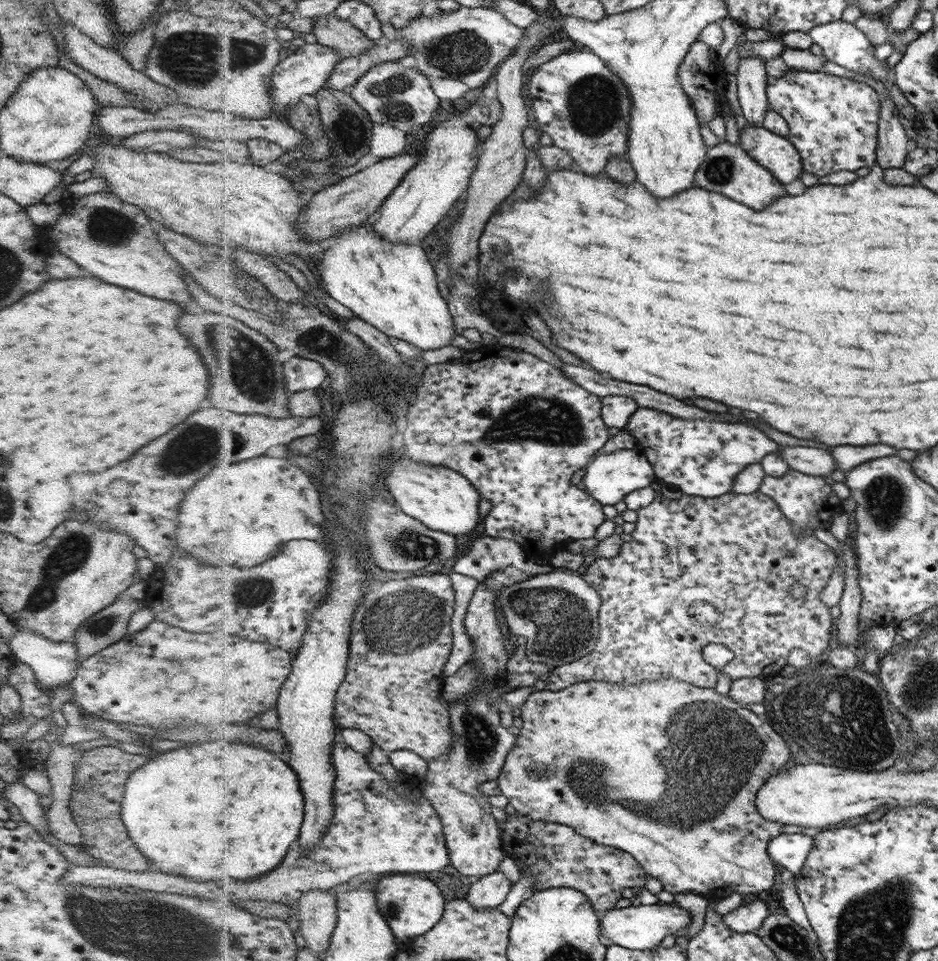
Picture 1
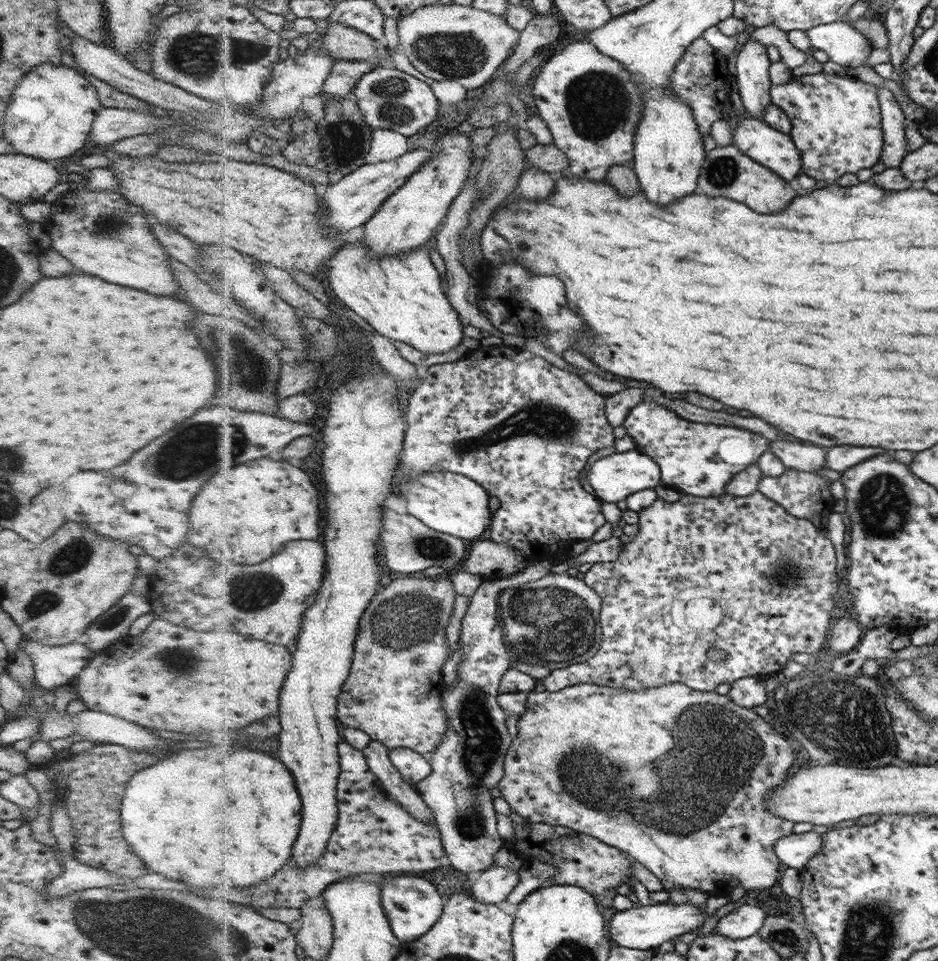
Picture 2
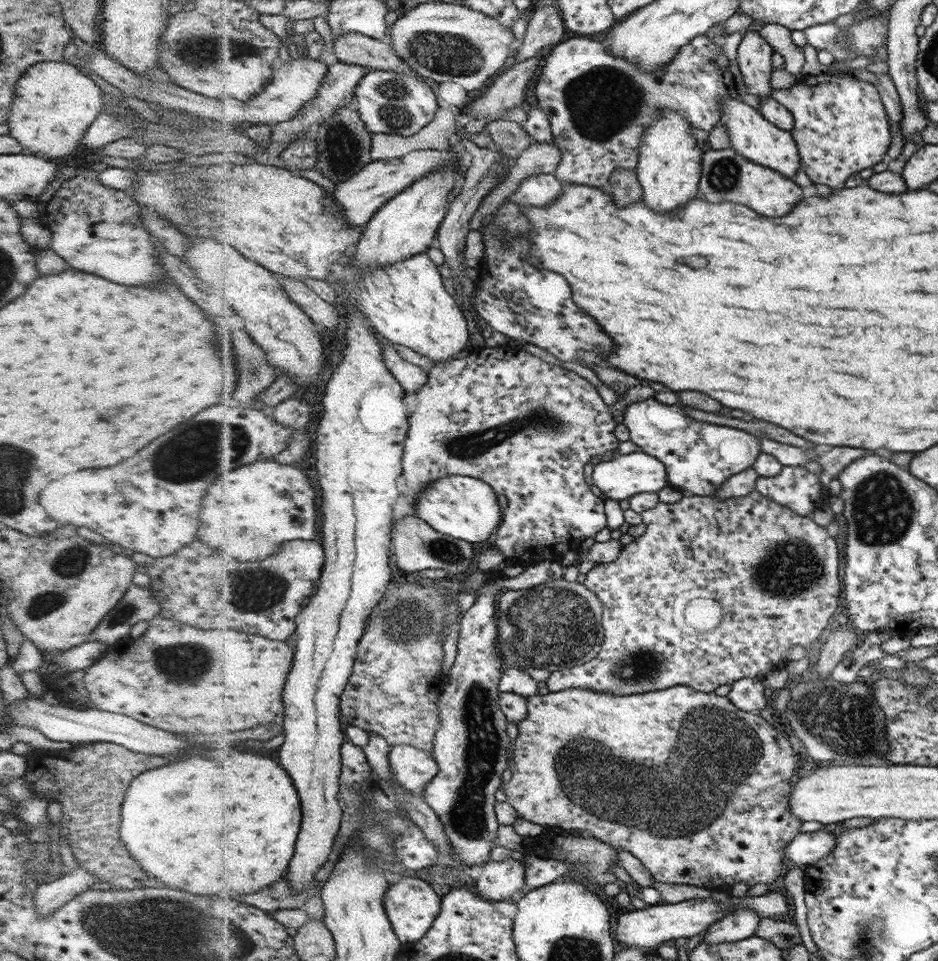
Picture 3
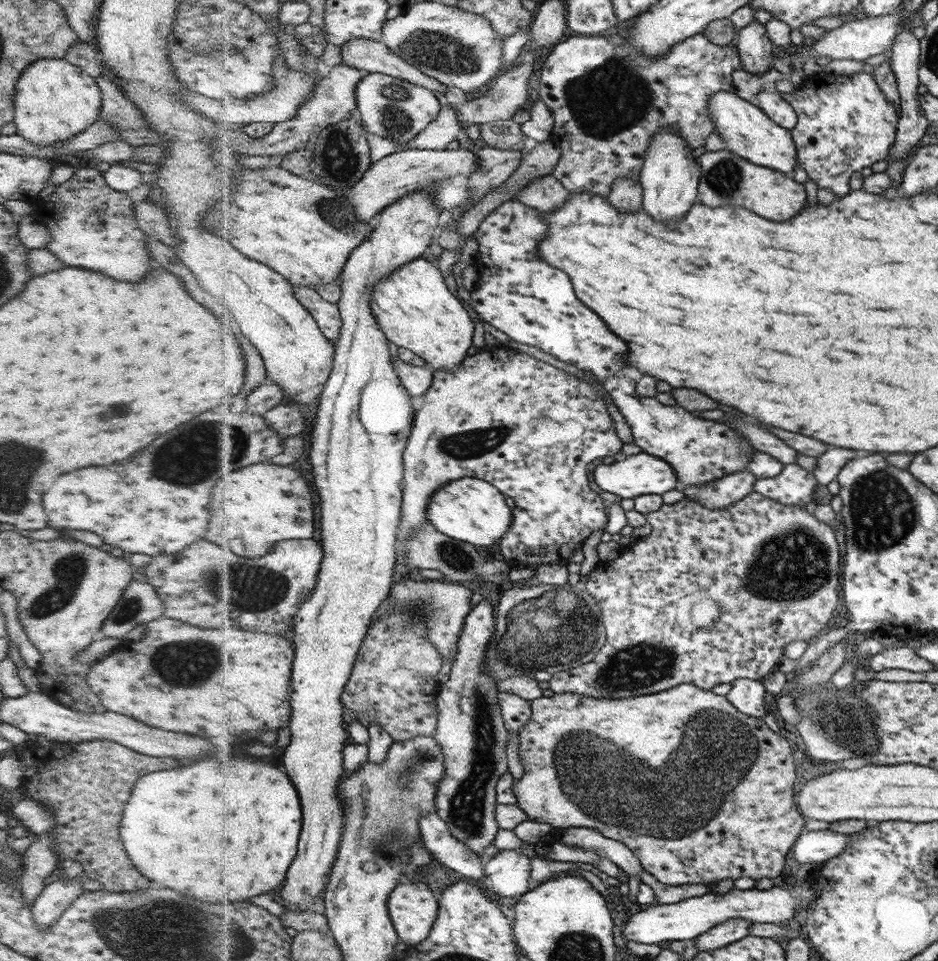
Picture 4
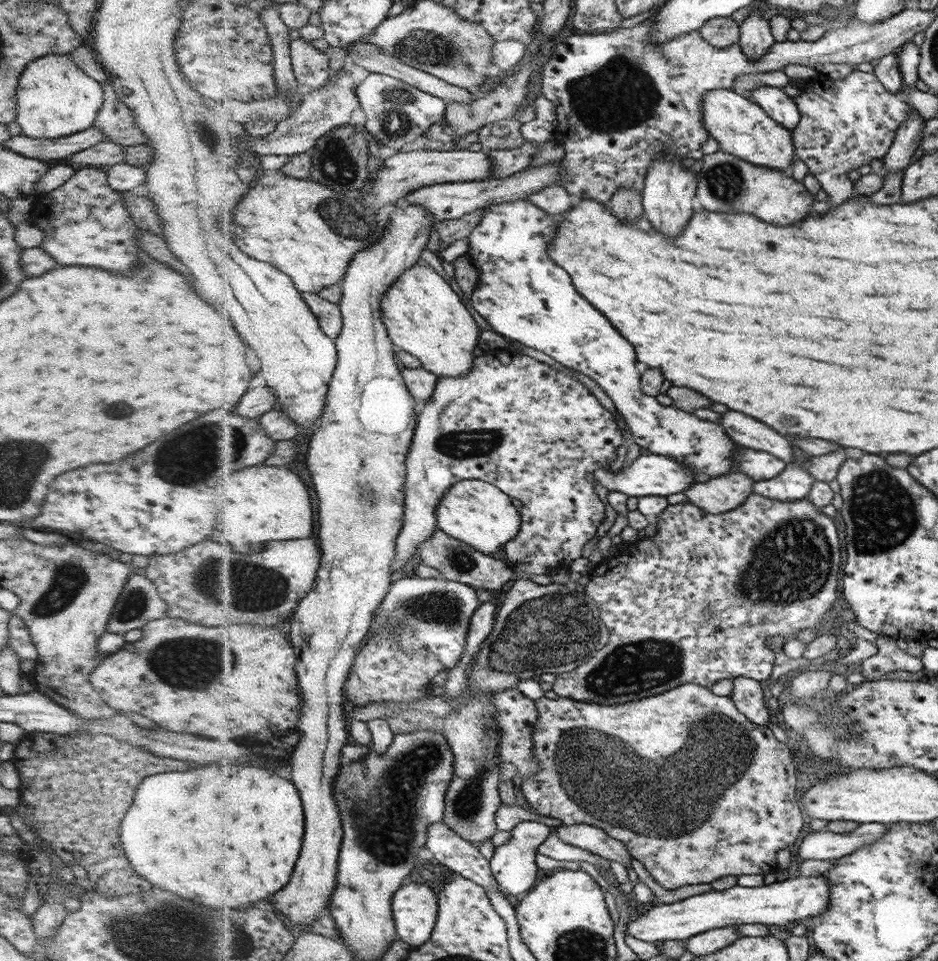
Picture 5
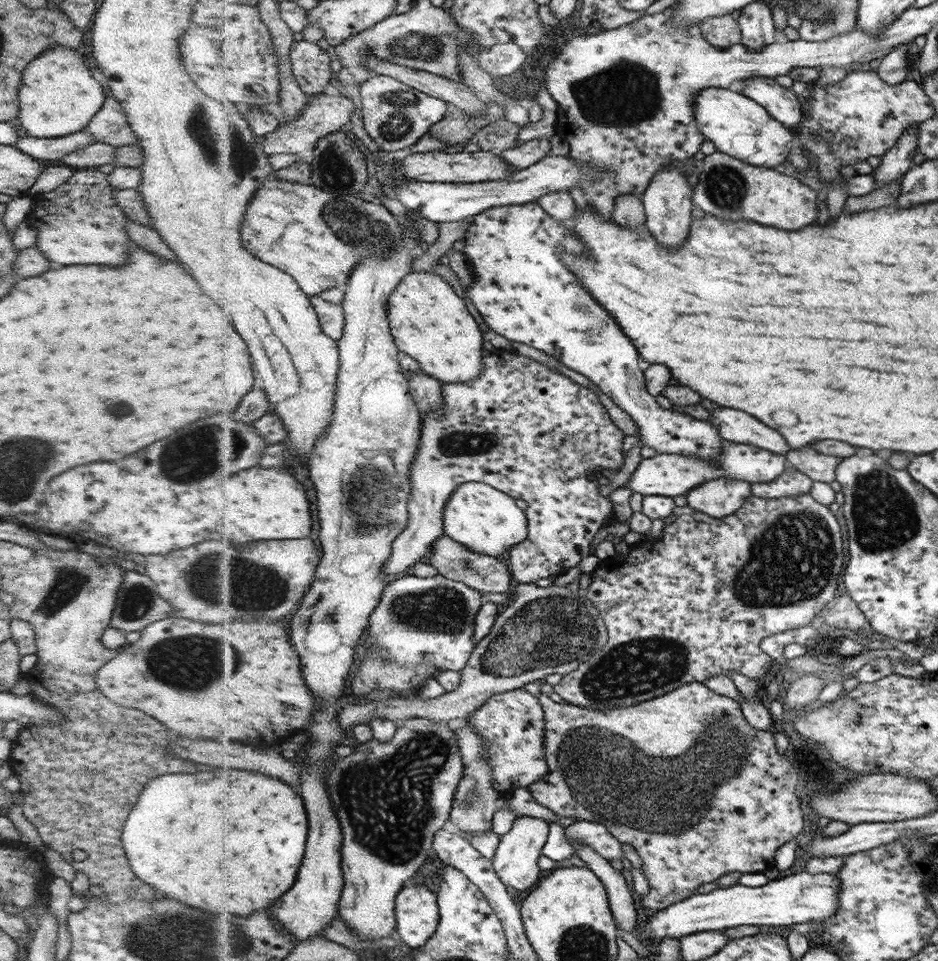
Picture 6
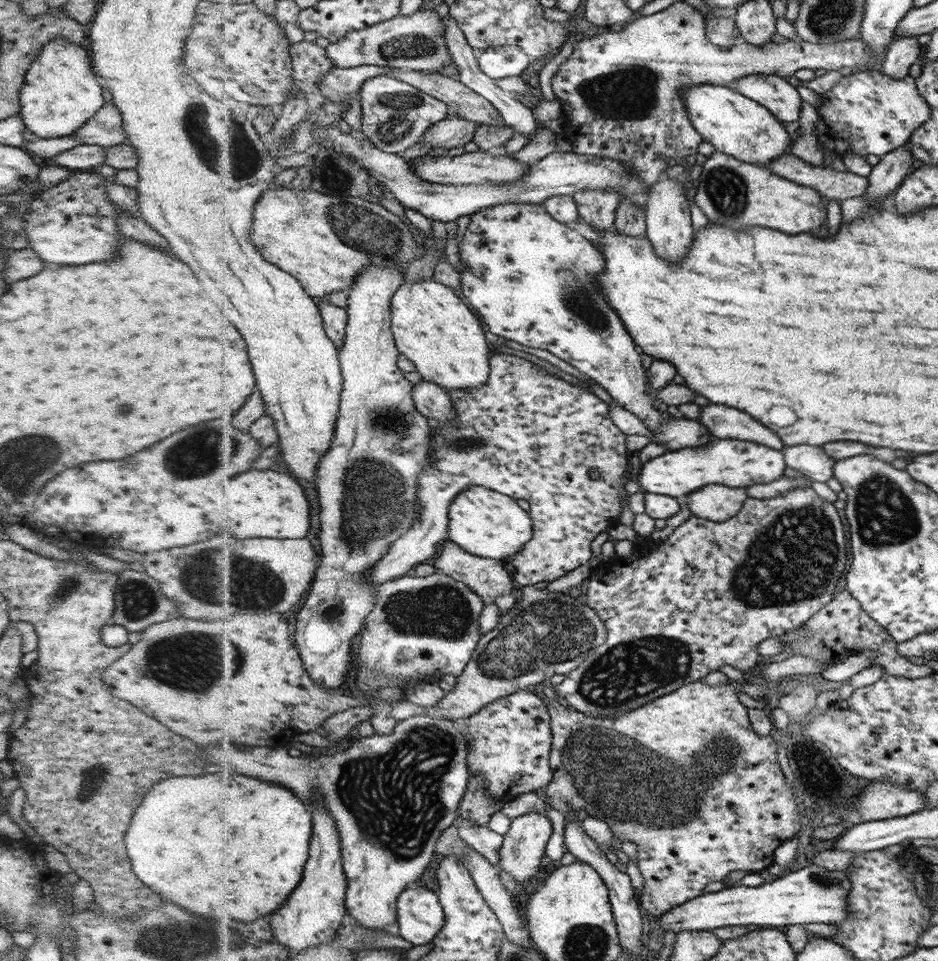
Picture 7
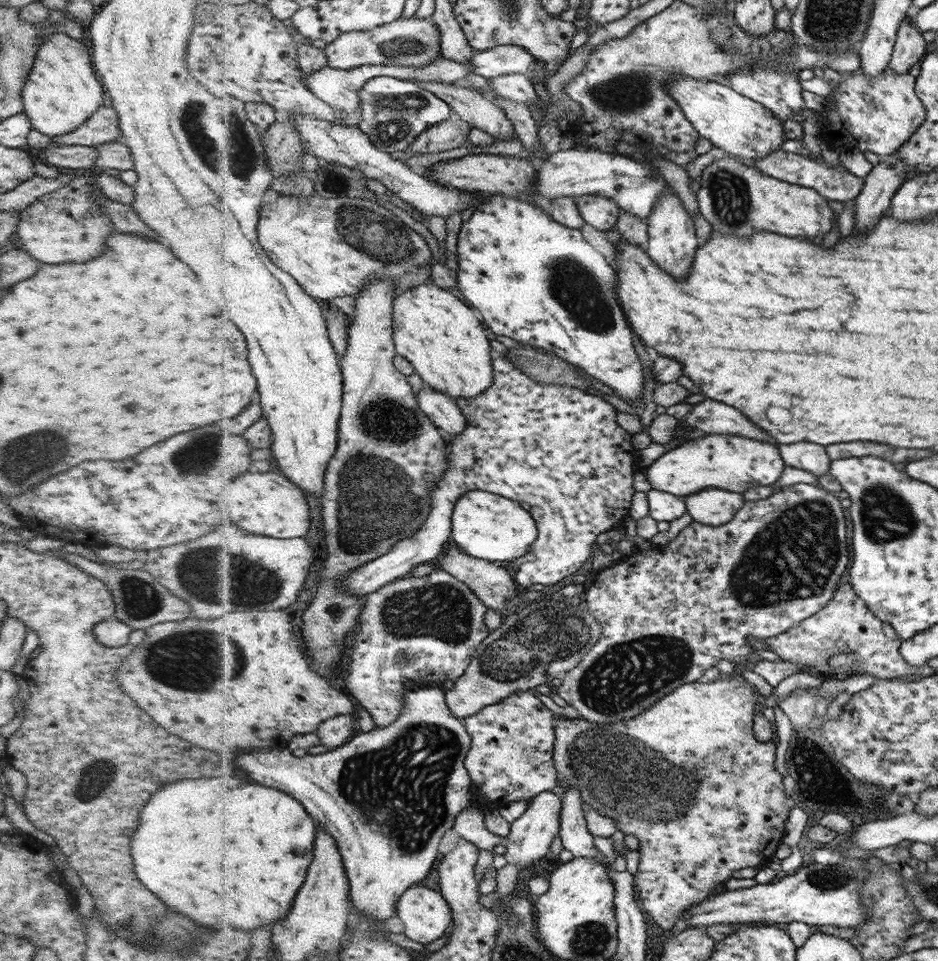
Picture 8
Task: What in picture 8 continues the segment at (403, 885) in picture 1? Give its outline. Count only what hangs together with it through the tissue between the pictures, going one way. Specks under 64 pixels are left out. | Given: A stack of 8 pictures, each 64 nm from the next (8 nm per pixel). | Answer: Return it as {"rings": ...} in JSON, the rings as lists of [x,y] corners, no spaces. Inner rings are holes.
{"rings":[[[414,886],[398,903],[398,912],[405,924],[405,934],[422,944],[444,938],[455,924],[455,910],[442,891]]]}

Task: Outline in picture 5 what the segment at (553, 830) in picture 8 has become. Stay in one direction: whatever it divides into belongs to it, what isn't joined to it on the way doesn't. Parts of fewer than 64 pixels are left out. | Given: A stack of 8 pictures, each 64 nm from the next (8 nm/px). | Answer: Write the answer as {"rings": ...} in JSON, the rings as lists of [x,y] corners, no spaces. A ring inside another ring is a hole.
{"rings":[[[538,821],[519,822],[511,831],[506,844],[495,847],[492,859],[489,860],[490,869],[502,892],[508,892],[511,899],[517,894],[528,892],[539,881],[541,875],[536,865],[536,848],[550,836],[551,827]]]}

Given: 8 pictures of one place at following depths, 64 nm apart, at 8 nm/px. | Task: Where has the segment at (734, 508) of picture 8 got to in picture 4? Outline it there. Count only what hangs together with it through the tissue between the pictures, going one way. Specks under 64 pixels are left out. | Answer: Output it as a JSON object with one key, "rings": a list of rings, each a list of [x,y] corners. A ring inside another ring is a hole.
{"rings":[[[746,469],[713,480],[707,485],[682,488],[682,491],[685,499],[698,500],[706,508],[716,510],[717,508],[726,508],[746,498],[755,491],[756,481],[756,476]]]}

